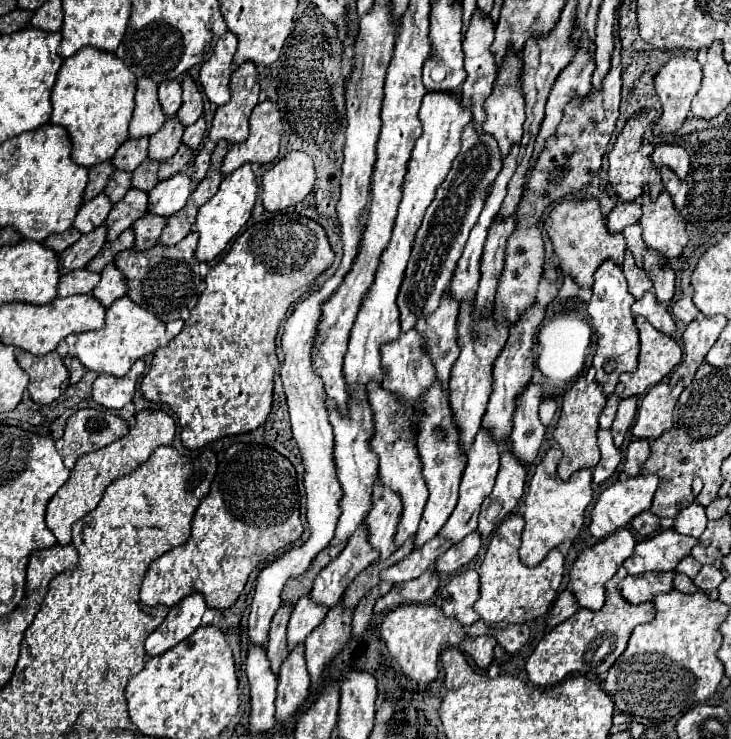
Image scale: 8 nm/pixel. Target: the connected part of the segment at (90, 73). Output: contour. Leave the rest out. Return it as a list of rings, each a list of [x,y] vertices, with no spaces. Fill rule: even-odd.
[[[84,47],[64,59],[56,85],[52,89],[50,123],[68,131],[72,141],[72,159],[82,167],[94,167],[112,159],[116,149],[128,139],[128,125],[134,111],[136,77],[114,57],[94,47]]]

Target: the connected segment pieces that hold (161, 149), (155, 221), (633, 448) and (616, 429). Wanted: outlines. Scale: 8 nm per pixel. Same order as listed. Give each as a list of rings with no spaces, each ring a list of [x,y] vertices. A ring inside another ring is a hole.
[[[170,117],[164,123],[164,127],[150,137],[148,159],[166,161],[168,157],[172,157],[182,145],[182,133],[184,133],[184,127],[180,127],[180,121],[176,117]]]
[[[146,213],[144,217],[140,217],[138,221],[134,221],[132,229],[134,229],[134,251],[146,251],[150,247],[154,247],[158,243],[158,237],[162,233],[166,225],[166,219],[164,217],[156,217],[156,215],[150,215]]]
[[[632,441],[626,449],[626,457],[624,457],[624,465],[622,465],[622,471],[628,475],[628,477],[636,477],[640,473],[640,467],[646,463],[650,455],[650,443],[648,441]]]
[[[630,397],[630,399],[622,399],[620,405],[618,405],[618,411],[616,411],[616,419],[610,427],[612,431],[612,437],[614,437],[614,443],[620,447],[624,437],[626,437],[626,431],[632,427],[634,423],[634,415],[636,415],[636,403],[638,399],[636,397]]]

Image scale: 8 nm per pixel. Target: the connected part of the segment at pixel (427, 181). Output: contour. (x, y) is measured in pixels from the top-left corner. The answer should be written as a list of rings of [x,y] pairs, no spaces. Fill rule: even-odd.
[[[426,93],[420,109],[420,121],[422,121],[422,135],[416,141],[416,147],[412,151],[408,173],[404,179],[404,197],[400,201],[396,225],[392,229],[392,239],[384,253],[380,255],[380,265],[376,269],[376,281],[372,283],[372,289],[364,295],[364,305],[360,305],[360,313],[356,315],[356,321],[352,325],[348,351],[344,355],[344,379],[350,387],[356,383],[368,385],[368,381],[382,381],[384,371],[380,367],[380,345],[388,341],[396,341],[400,335],[400,313],[396,305],[396,297],[404,279],[404,269],[408,265],[408,257],[412,251],[412,241],[422,225],[422,217],[428,209],[428,205],[434,199],[436,189],[446,179],[452,161],[460,153],[460,135],[464,125],[472,121],[472,113],[464,111],[460,107],[460,99],[452,93]]]

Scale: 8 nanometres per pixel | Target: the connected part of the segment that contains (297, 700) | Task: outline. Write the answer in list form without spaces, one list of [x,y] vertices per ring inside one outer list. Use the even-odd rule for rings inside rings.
[[[304,645],[292,649],[282,661],[278,671],[278,691],[276,691],[276,719],[284,721],[300,711],[306,703],[310,687],[310,677],[304,661]]]

